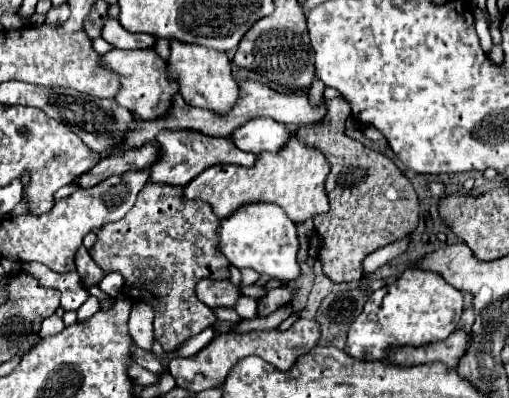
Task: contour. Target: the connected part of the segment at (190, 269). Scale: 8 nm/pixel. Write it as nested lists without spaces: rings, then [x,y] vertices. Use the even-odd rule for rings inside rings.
[[[146,183],[146,187],[138,193],[136,205],[132,211],[124,215],[122,221],[106,223],[98,229],[98,243],[90,249],[92,259],[102,267],[104,275],[110,271],[118,271],[124,275],[124,293],[130,299],[146,301],[154,307],[154,333],[158,343],[166,353],[178,351],[178,347],[188,341],[192,335],[202,333],[206,327],[214,325],[216,317],[210,307],[206,307],[196,297],[196,285],[200,279],[230,279],[230,263],[228,259],[216,249],[216,227],[218,217],[214,215],[212,207],[202,201],[186,201],[184,189]]]

